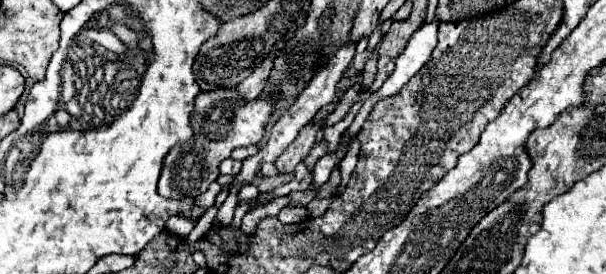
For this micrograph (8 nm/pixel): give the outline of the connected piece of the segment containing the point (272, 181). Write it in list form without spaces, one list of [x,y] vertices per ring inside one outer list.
[[[294,173],[282,174],[273,177],[257,177],[252,184],[258,188],[259,192],[268,192],[269,190],[273,190],[273,188],[288,183],[293,178]]]

